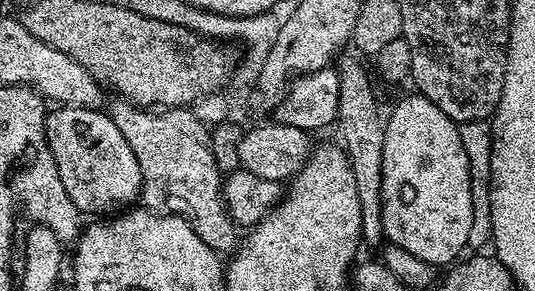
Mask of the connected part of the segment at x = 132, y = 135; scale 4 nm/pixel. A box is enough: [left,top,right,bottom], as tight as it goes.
[110,100,238,252]

